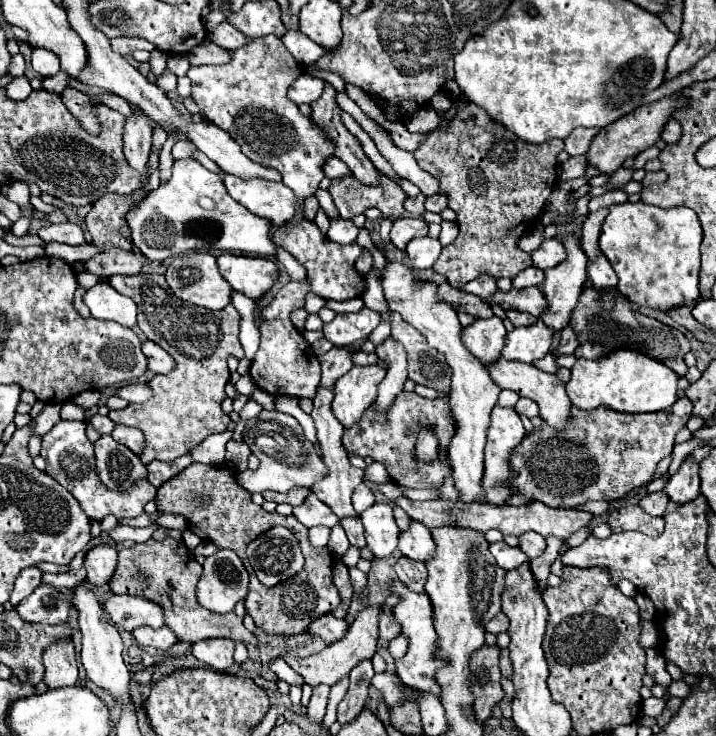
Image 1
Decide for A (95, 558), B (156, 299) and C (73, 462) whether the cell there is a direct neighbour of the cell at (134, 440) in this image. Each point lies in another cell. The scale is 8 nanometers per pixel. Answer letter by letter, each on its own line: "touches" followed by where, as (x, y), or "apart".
A: apart
B: touches (139, 429)
C: apart

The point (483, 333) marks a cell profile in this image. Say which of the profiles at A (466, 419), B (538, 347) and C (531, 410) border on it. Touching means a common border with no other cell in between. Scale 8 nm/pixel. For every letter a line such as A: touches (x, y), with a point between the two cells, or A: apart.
A: touches (469, 350)
B: touches (504, 344)
C: apart

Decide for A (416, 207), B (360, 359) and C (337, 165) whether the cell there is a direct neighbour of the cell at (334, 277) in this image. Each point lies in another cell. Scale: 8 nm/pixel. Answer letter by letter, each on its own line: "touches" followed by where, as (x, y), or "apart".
A: apart
B: apart
C: apart

